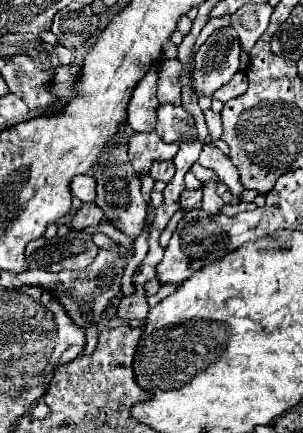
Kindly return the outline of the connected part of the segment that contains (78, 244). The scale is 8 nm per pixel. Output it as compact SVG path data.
M69 231L65 237L55 235L53 239L39 237L27 245L25 261L29 269L63 271L63 269L85 269L97 257L99 247L91 241L85 231Z

